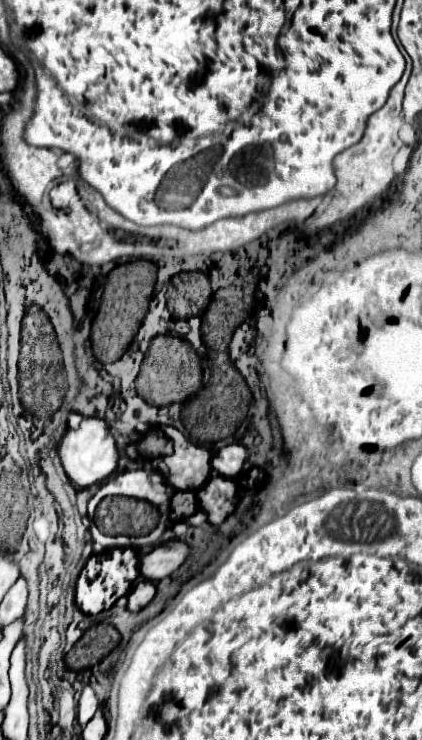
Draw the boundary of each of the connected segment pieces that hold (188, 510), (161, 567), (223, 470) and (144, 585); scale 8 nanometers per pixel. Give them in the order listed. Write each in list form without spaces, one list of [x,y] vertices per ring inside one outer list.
[[[192,490],[176,492],[176,494],[172,496],[170,508],[172,508],[172,512],[170,512],[170,518],[172,518],[172,520],[186,520],[186,518],[190,518],[190,516],[196,514],[196,510],[198,510],[196,494],[194,494]]]
[[[170,540],[166,544],[156,546],[150,554],[144,554],[140,560],[140,574],[148,580],[162,580],[176,572],[186,558],[190,556],[192,548],[182,540]]]
[[[230,444],[230,446],[220,448],[212,456],[212,466],[218,474],[234,478],[242,472],[246,460],[248,460],[248,448],[244,448],[242,444]]]
[[[140,578],[136,584],[134,584],[134,590],[128,594],[128,610],[132,612],[138,612],[142,610],[144,606],[148,606],[154,596],[156,596],[156,584],[154,582],[146,582],[144,578]]]

